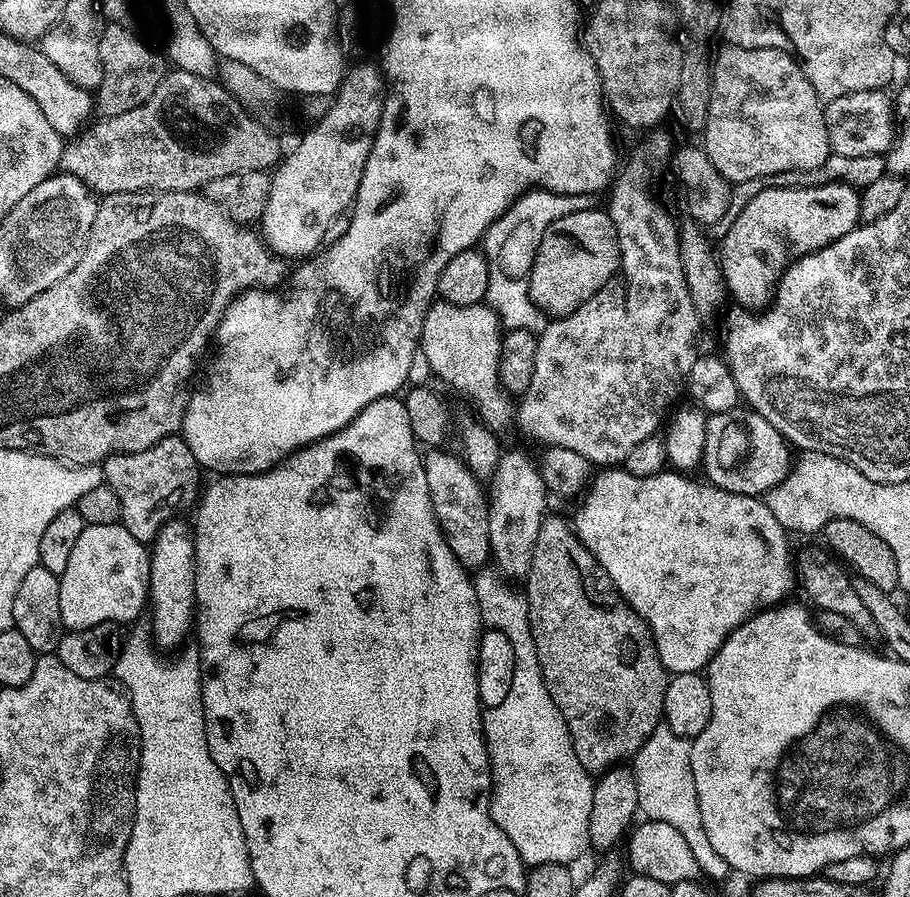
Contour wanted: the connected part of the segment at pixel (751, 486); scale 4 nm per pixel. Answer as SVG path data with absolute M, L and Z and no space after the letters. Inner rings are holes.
M737 406L728 412L713 412L708 416L702 472L708 475L705 476L707 483L714 484L717 488L743 496L763 497L788 477L794 463L794 456L788 451L790 451L788 441L781 432L774 430L774 426L770 426L770 422L766 422L766 418L762 418L747 406Z

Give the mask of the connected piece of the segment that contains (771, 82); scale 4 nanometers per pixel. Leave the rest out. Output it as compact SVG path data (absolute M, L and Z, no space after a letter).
M728 44L717 54L716 64L714 60L712 68L707 136L708 144L703 145L704 152L714 164L714 169L729 185L763 180L770 174L814 170L822 166L832 152L820 96L814 86L810 86L810 78L802 74L796 59L789 52L777 48L739 48Z

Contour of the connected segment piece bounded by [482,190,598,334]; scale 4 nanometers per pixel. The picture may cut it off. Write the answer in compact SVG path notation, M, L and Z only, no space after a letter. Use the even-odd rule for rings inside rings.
M528 190L516 196L513 203L484 231L482 251L488 260L484 300L496 312L505 329L526 329L537 334L543 332L549 317L532 301L528 276L532 273L542 234L546 234L549 226L566 214L597 207L596 200L593 193L564 195L547 190Z

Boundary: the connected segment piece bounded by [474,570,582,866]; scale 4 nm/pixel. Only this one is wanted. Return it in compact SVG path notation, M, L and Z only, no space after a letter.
M492 570L477 571L474 583L481 621L510 638L516 659L510 694L498 706L482 712L484 741L492 767L492 817L502 834L514 842L525 865L571 865L580 856L580 836L582 840L582 769L578 754L574 754L570 730L558 706L554 706L538 666L527 595L519 596Z

